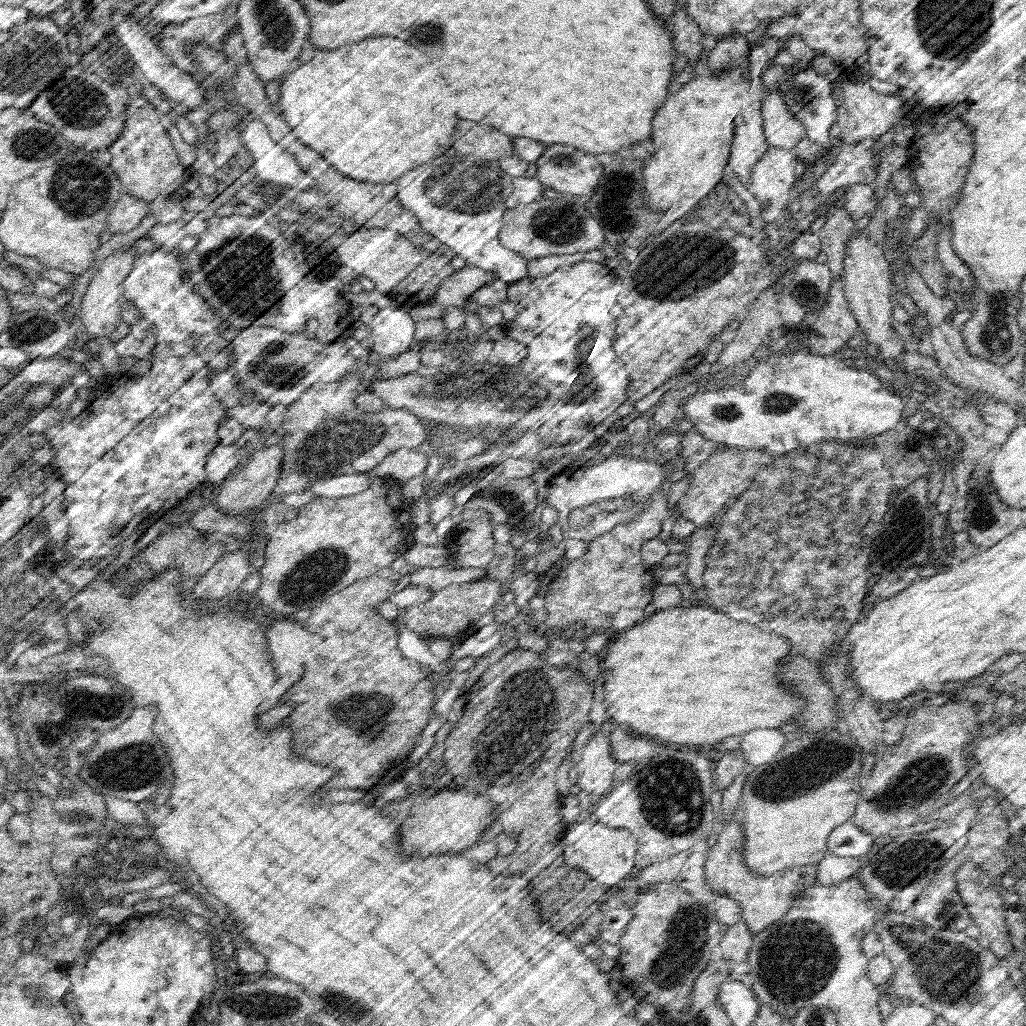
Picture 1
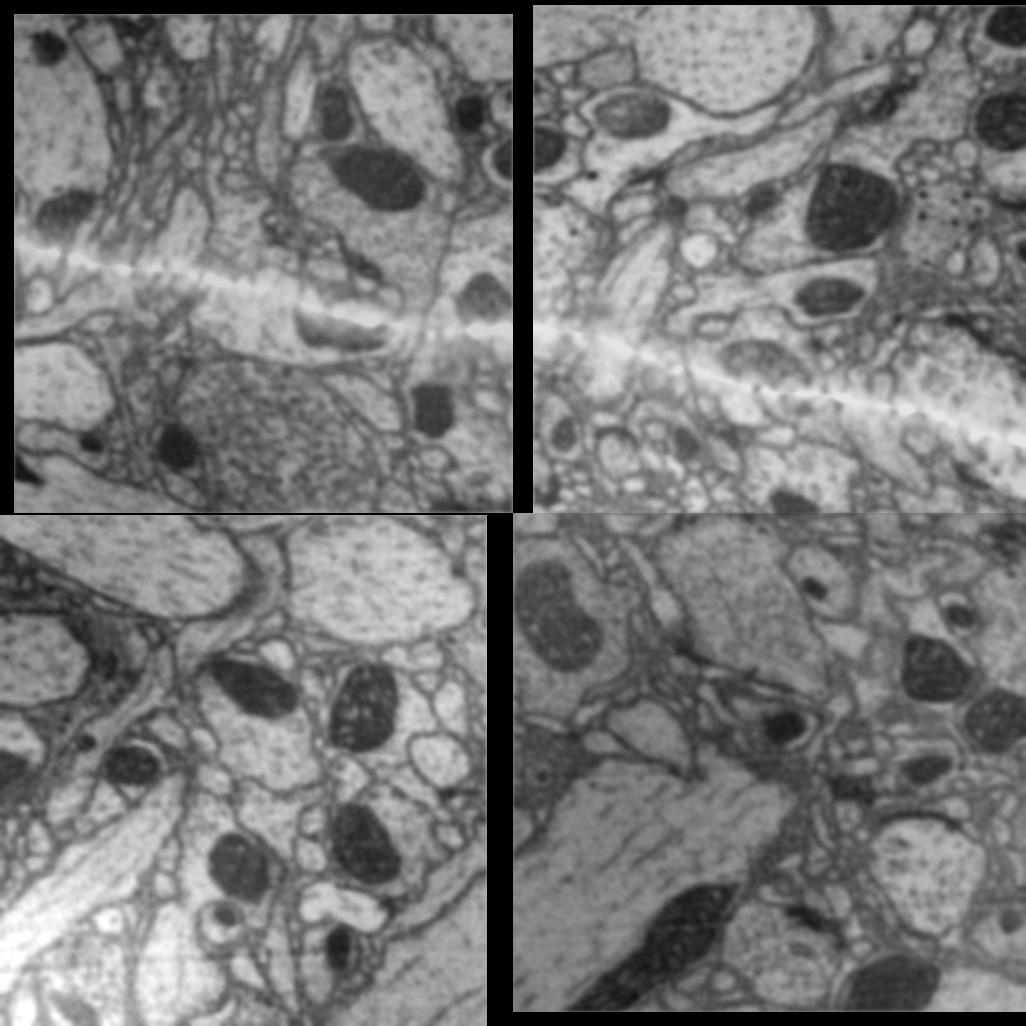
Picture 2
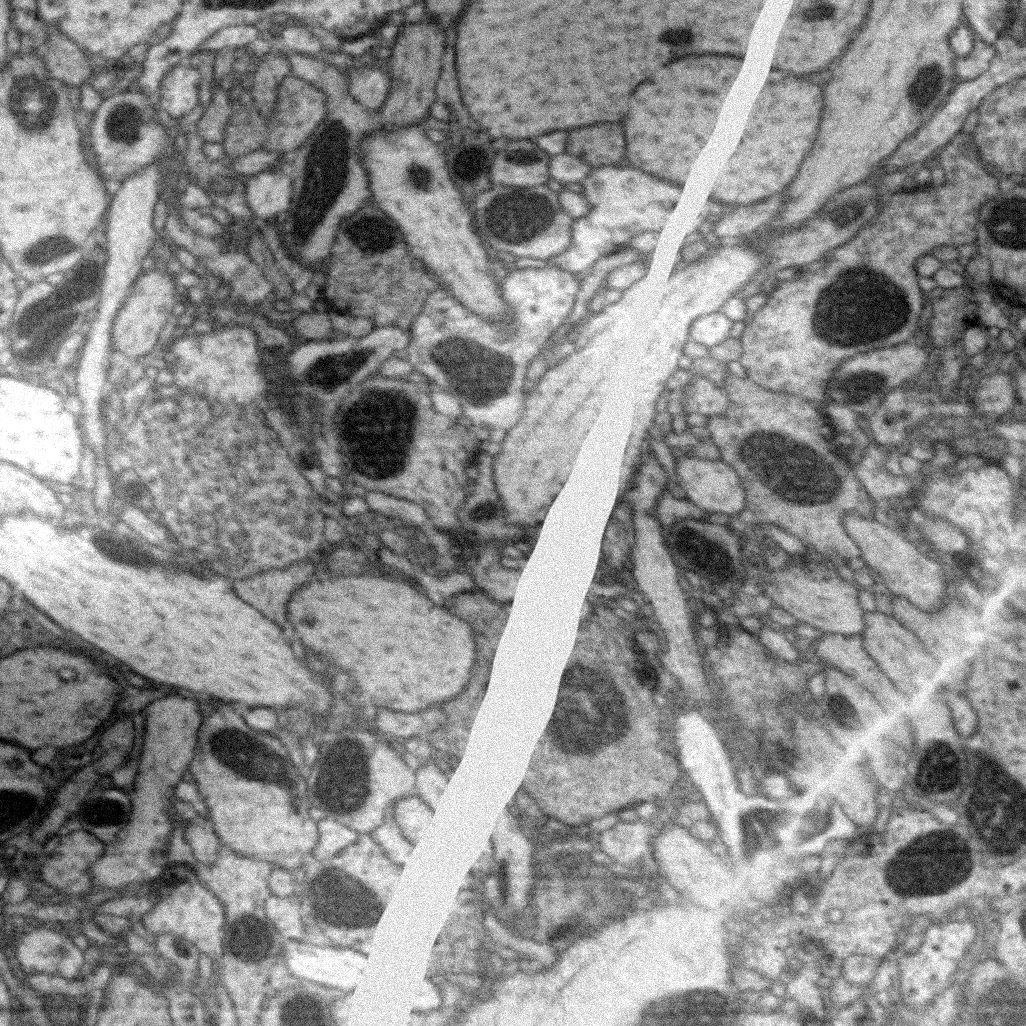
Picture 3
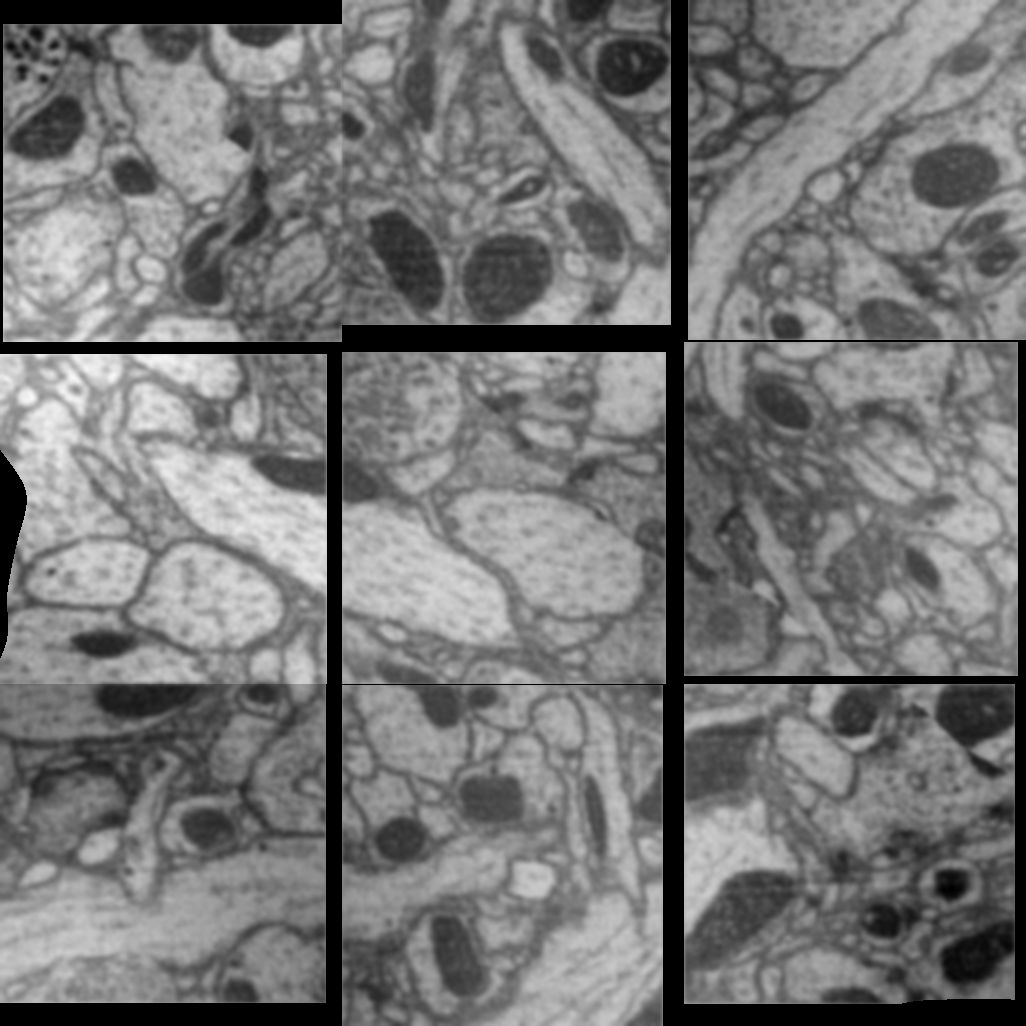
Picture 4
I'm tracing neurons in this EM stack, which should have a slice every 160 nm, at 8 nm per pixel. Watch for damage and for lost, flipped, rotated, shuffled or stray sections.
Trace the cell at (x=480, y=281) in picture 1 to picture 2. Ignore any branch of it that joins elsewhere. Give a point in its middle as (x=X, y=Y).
(x=622, y=210)

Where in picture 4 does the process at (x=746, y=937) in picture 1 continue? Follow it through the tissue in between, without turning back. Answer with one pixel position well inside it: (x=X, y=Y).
(x=437, y=821)

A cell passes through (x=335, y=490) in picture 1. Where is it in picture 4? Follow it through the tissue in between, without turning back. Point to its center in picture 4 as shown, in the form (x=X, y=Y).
(x=809, y=334)

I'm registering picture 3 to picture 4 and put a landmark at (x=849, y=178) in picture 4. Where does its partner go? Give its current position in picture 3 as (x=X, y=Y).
(x=746, y=317)

